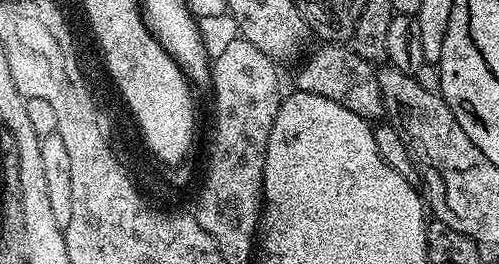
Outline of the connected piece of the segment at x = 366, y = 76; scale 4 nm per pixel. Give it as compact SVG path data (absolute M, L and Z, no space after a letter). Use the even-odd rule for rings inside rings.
M324 44L308 60L304 60L296 90L315 93L351 109L366 121L377 121L385 115L383 93L379 89L376 68L352 49L340 44ZM345 47L345 48L344 48Z

